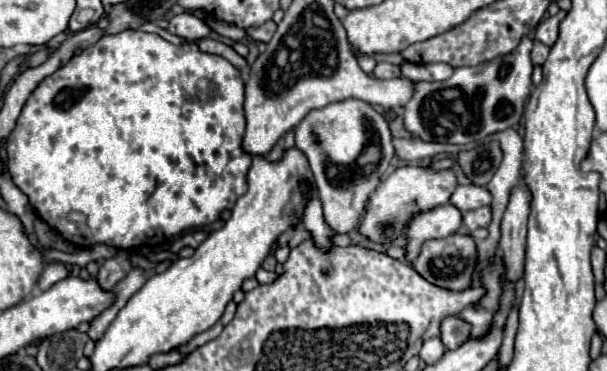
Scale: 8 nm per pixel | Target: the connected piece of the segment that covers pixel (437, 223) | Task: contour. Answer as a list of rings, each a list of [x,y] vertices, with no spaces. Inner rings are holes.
[[[446,204],[442,208],[434,208],[434,212],[422,212],[414,224],[410,224],[408,232],[408,254],[406,260],[416,260],[420,246],[428,238],[444,238],[462,228],[462,214],[452,204]]]

